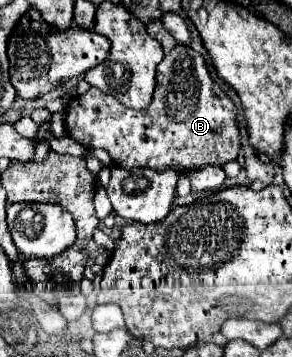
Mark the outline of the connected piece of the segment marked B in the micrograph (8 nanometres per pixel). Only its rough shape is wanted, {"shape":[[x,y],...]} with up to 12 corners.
{"shape":[[148,21],[164,59],[132,111],[90,87],[66,131],[118,167],[226,165],[238,109],[206,61]]}

